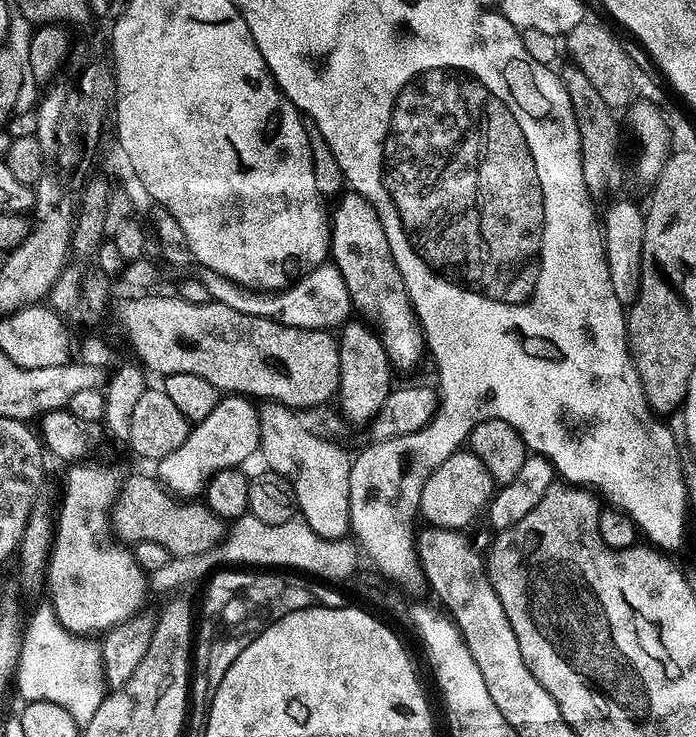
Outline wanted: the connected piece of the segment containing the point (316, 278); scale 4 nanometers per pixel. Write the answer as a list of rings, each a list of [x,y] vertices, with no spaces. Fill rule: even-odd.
[[[328,260],[301,276],[291,287],[281,289],[277,293],[257,292],[256,289],[244,288],[224,275],[214,274],[214,270],[208,266],[195,262],[187,267],[186,272],[209,291],[211,301],[229,306],[230,309],[238,310],[239,313],[270,317],[281,325],[294,326],[296,329],[329,331],[343,325],[353,311],[352,299],[346,288],[345,279],[342,278],[336,264]]]

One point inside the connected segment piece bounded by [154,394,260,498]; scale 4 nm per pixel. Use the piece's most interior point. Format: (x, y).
(228, 436)

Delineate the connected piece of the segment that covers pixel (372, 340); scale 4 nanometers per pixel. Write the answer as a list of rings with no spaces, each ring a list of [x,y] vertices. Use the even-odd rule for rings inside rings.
[[[348,322],[339,329],[338,351],[340,353],[340,387],[338,401],[343,419],[353,420],[356,424],[367,425],[386,402],[389,393],[394,388],[392,375],[394,369],[388,362],[388,355],[382,346],[380,337],[367,323]]]

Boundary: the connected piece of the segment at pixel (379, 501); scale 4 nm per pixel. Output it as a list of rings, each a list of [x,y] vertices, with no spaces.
[[[430,420],[416,432],[371,443],[370,448],[362,449],[351,461],[348,503],[351,535],[359,551],[372,559],[371,567],[409,593],[423,589],[426,584],[420,557],[416,554],[416,520],[420,516],[422,486],[426,486],[426,478],[430,478],[446,458],[461,451],[467,438],[462,428],[440,426]]]

